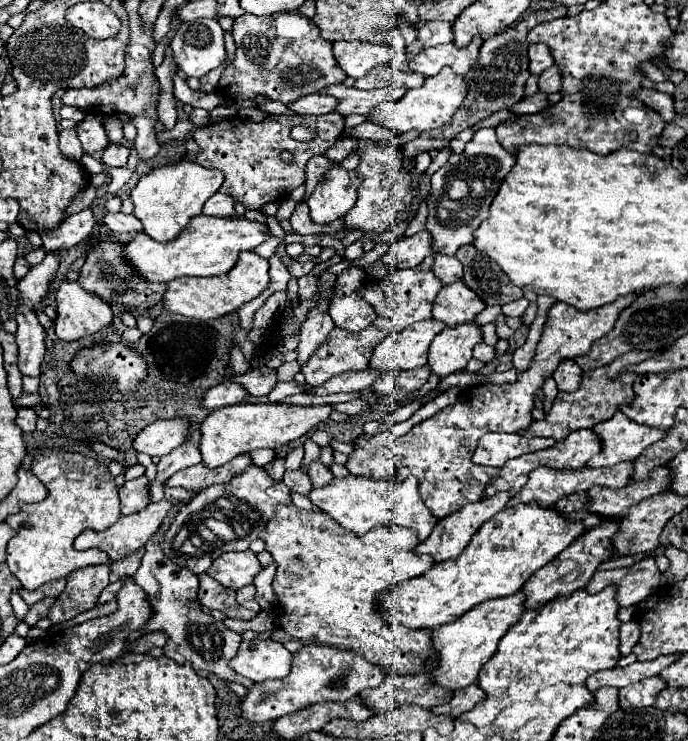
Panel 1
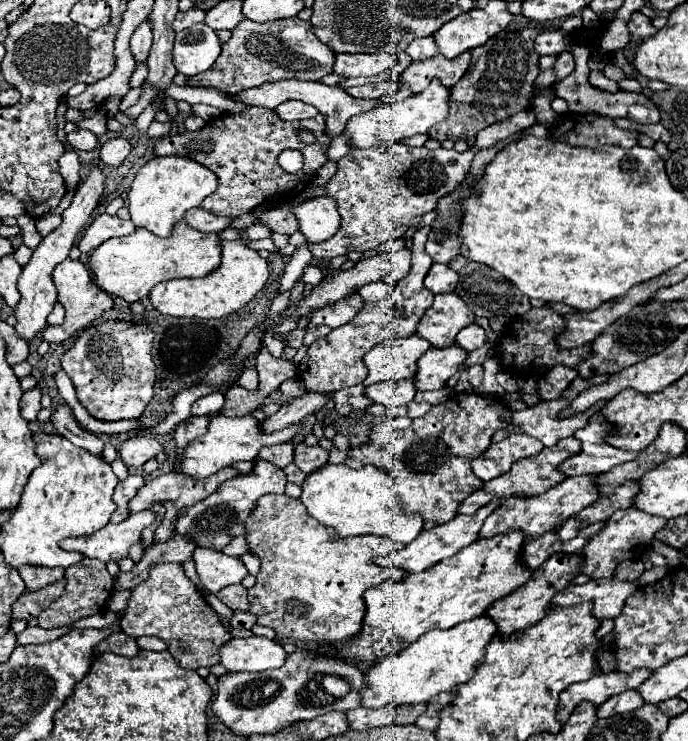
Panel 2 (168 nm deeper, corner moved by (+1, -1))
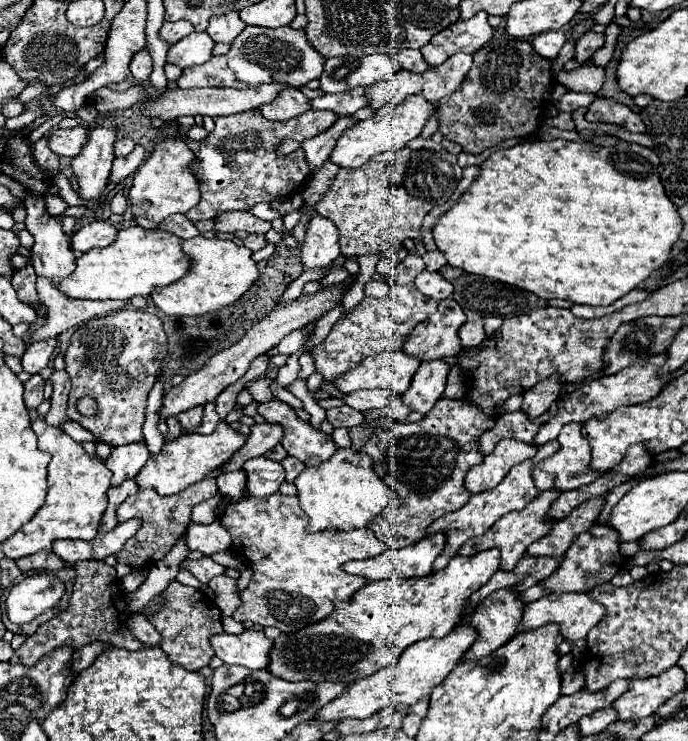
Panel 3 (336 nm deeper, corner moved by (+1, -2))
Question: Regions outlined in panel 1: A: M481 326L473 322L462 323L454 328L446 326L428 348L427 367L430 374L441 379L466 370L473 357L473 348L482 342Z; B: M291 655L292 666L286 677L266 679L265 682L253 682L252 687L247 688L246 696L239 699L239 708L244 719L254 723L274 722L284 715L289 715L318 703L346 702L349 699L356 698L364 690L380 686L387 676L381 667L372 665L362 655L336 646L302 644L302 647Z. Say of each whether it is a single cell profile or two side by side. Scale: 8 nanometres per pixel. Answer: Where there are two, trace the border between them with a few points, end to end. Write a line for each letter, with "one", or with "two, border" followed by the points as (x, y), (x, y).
A: one
B: one

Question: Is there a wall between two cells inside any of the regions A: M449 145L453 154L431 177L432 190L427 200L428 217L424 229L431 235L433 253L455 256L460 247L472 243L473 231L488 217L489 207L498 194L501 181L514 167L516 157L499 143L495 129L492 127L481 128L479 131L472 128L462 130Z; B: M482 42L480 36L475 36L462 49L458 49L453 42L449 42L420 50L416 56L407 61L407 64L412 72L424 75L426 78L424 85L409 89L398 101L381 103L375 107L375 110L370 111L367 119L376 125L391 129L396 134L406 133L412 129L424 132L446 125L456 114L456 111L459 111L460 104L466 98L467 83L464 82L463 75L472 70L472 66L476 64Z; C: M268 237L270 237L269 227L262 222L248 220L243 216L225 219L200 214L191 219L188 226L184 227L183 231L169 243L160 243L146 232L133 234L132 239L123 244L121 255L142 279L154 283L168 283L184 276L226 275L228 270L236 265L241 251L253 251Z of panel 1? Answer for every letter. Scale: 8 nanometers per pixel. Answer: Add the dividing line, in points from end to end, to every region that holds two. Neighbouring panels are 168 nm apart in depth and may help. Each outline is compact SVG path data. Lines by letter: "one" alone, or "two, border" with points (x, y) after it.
A: two, border (476, 131), (463, 150), (453, 154)
B: two, border (462, 76), (446, 65), (432, 76), (426, 78)
C: one

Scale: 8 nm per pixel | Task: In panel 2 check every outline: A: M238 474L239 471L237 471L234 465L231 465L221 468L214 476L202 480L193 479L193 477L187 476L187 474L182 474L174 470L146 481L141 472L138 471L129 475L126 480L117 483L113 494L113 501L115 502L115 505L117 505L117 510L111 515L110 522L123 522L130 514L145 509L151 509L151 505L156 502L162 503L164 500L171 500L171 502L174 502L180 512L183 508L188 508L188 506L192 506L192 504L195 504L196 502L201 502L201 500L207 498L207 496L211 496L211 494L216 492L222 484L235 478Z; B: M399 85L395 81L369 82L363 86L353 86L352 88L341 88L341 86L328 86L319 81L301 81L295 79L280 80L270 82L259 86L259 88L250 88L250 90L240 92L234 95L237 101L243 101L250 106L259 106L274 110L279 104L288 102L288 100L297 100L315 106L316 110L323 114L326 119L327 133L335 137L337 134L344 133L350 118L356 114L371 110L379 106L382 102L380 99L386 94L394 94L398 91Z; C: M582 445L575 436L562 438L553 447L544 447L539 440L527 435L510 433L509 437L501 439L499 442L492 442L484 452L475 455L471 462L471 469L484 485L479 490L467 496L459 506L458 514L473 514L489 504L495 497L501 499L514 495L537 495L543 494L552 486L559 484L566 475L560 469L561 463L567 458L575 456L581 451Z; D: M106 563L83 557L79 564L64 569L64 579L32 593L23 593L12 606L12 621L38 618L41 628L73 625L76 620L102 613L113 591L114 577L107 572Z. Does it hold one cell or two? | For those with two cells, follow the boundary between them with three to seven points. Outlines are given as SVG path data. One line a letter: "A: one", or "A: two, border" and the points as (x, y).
A: two, border (146, 481), (130, 500), (130, 513)
B: two, border (346, 89), (351, 95), (356, 97), (379, 99)
C: two, border (543, 446), (535, 455), (518, 459), (501, 475), (484, 481)
D: two, border (64, 579), (65, 584), (62, 591), (38, 614), (38, 617)

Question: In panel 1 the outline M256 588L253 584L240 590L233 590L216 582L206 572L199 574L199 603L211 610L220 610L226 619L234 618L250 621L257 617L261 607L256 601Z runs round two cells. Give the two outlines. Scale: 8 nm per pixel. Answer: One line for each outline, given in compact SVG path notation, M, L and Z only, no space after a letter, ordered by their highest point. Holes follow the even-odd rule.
M206 572L199 574L199 603L211 610L220 610L226 614L226 619L234 618L250 621L257 617L257 613L246 609L236 602L236 590L224 587L209 577Z
M253 584L244 586L240 590L236 590L236 602L240 606L257 613L261 611L261 607L256 601L256 588Z

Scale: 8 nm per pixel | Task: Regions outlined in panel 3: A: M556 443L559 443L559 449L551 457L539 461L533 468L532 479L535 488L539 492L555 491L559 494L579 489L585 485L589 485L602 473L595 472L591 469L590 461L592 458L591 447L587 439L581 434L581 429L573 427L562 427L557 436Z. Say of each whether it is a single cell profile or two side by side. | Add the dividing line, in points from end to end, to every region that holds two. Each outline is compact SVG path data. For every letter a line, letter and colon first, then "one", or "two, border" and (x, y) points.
A: one

